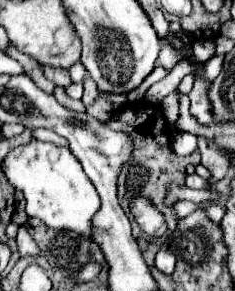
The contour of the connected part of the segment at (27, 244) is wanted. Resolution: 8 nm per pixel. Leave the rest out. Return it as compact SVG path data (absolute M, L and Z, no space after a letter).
M21 225L21 227L19 227L19 233L17 233L19 253L21 253L21 257L25 257L25 255L37 255L37 245L35 245L33 237L29 235L29 231L25 231L25 229L27 229L27 227Z

